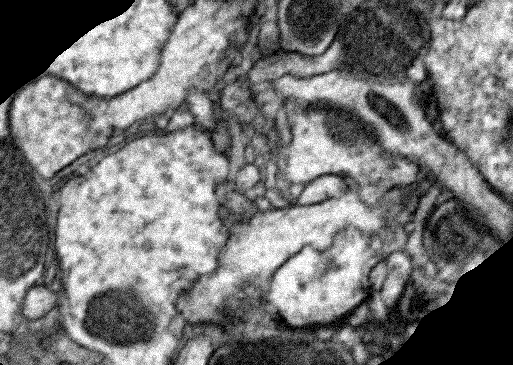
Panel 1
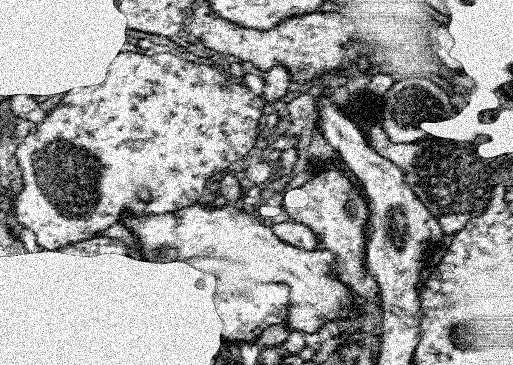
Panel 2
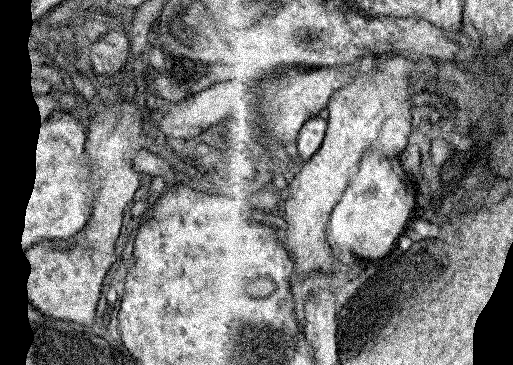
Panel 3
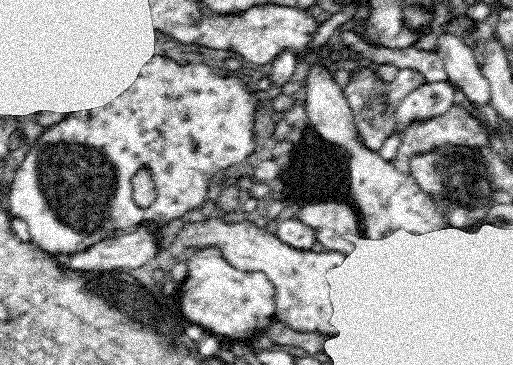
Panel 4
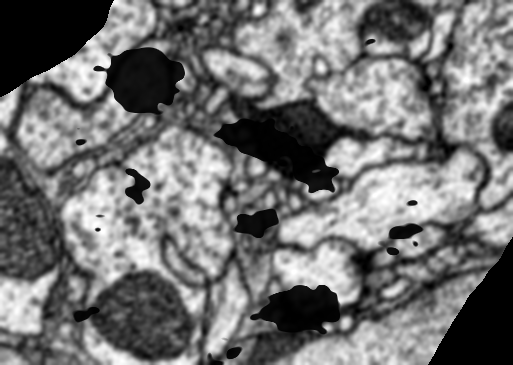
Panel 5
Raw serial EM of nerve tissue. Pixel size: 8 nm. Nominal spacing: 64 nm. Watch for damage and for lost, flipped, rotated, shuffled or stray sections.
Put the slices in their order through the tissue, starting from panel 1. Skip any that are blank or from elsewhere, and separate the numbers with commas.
1, 2, 3, 4, 5

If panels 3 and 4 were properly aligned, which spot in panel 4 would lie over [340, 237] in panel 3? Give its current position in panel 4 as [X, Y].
[197, 268]

